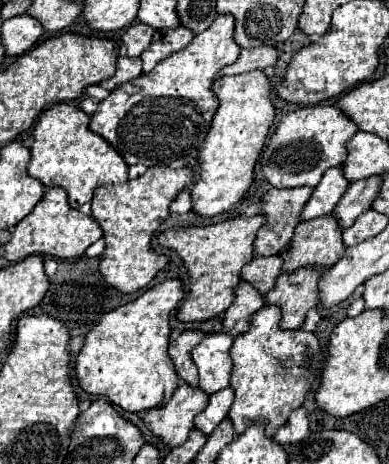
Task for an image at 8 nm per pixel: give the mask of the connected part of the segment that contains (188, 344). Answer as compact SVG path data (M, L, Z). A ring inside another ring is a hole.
M187 329L181 335L177 335L171 345L169 345L169 355L175 361L175 369L179 373L179 377L183 381L187 381L189 385L197 385L197 375L195 375L195 367L193 367L193 359L191 359L191 349L205 337L207 333L197 331L197 329Z

